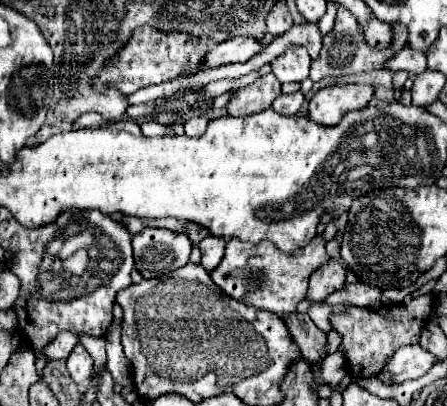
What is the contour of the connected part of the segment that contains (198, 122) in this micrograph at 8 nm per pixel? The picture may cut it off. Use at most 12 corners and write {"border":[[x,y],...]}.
{"border":[[206,114],[190,118],[184,124],[186,136],[200,138],[206,130]]}

